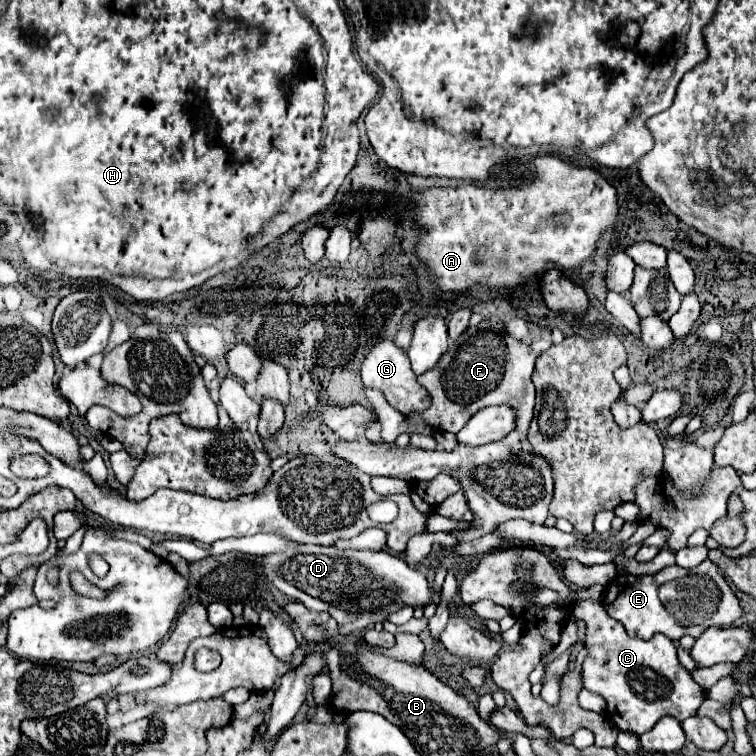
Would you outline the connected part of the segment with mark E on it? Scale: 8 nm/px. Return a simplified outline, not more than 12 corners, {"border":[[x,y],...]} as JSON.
{"border":[[711,560],[619,574],[605,612],[629,636],[699,638],[743,616]]}

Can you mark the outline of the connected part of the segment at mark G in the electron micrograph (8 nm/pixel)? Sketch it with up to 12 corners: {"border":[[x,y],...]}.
{"border":[[393,342],[373,346],[361,366],[379,390],[405,416],[431,406],[407,354]]}

